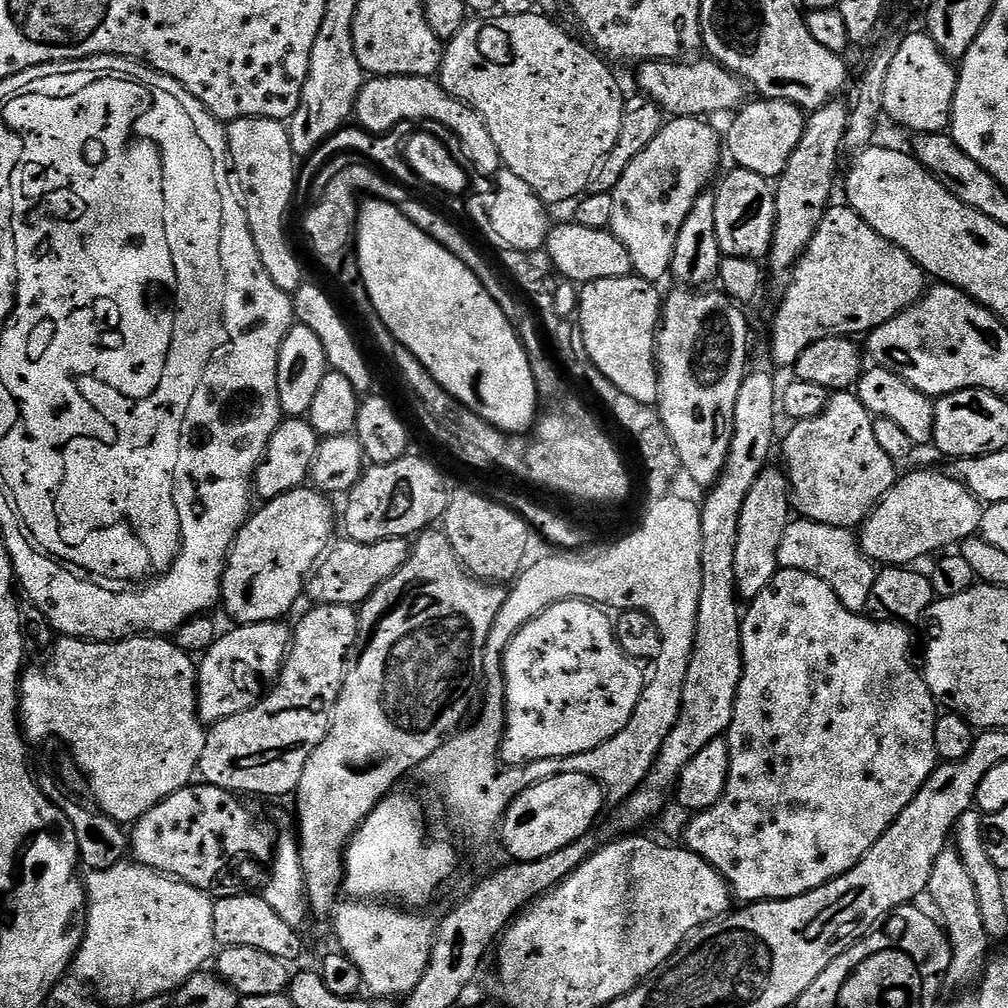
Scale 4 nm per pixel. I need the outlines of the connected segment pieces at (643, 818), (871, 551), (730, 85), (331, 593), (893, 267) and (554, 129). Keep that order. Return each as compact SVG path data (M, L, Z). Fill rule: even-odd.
M749 371L745 375L742 386L738 390L738 402L734 402L734 422L732 423L732 441L730 454L726 458L726 466L715 484L707 489L704 504L699 505L700 529L702 530L702 594L698 594L698 622L694 634L694 650L690 658L690 666L686 670L686 682L682 690L682 706L678 714L678 722L674 722L674 730L666 734L666 742L662 742L662 750L656 755L648 779L636 789L627 800L619 805L620 813L616 816L617 833L632 834L643 824L657 819L666 807L664 795L671 793L680 780L686 762L714 740L719 740L727 733L732 721L734 702L738 694L740 679L744 673L742 658L742 604L736 594L734 578L734 553L738 546L738 518L742 514L742 506L746 502L746 494L750 494L750 486L754 484L758 474L769 465L768 455L772 452L772 439L776 436L776 416L778 417L778 384L772 381L768 372Z
M947 471L901 475L868 519L859 525L860 549L880 566L912 566L919 556L943 553L951 549L948 548L951 544L952 547L959 545L960 541L977 535L983 513L976 495Z
M711 58L696 60L693 64L670 60L646 60L639 65L636 80L640 83L639 91L649 96L665 113L673 117L695 116L711 117L711 112L728 112L739 109L745 103L745 85L740 77L727 72L721 64Z
M340 538L329 547L320 557L313 573L306 581L307 599L317 604L351 604L359 606L365 604L402 566L406 566L410 551L409 541L405 538L386 538L382 542L367 544L354 542L347 538Z
M847 206L829 207L787 280L784 297L772 320L772 356L778 363L788 366L795 366L800 355L814 346L814 342L825 340L828 336L856 338L859 332L867 334L873 328L890 322L890 318L912 307L926 291L924 269L913 262L906 250L882 238L882 234L875 232L855 210Z
M533 11L521 16L496 14L491 18L469 19L462 26L462 30L458 30L455 38L447 41L446 47L443 49L443 60L438 73L440 87L446 89L451 96L458 98L464 104L469 104L480 115L486 122L486 130L490 130L490 138L494 138L494 146L498 146L501 165L507 171L518 174L518 178L522 178L522 182L526 182L526 186L530 186L530 190L534 190L534 194L538 194L538 198L548 206L564 204L567 200L575 201L577 198L583 197L588 191L588 184L591 183L604 159L610 154L610 150L614 150L614 146L621 141L620 131L622 130L626 92L620 89L615 74L603 64L605 61L587 43L584 44L579 44L574 37L567 36L552 21L552 18Z

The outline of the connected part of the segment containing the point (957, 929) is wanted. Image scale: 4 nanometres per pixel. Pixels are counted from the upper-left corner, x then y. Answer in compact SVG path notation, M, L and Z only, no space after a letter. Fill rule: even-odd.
M945 846L938 854L930 870L927 895L932 896L937 910L940 911L939 919L948 937L948 943L952 946L952 957L946 977L947 987L948 984L952 988L968 988L971 984L973 987L984 975L984 969L990 959L990 937L986 934L986 926L982 926L982 910L978 910L978 894L974 890L974 882L955 847Z

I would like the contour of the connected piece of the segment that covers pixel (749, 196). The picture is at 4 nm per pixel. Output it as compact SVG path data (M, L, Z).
M733 167L732 173L714 192L714 223L718 226L718 246L724 256L763 261L772 245L776 221L776 194L769 177L759 176L745 168Z

